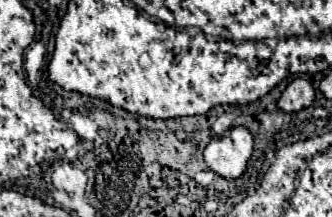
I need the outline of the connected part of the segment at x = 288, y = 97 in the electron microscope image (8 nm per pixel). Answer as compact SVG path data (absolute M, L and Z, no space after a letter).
M295 78L287 88L285 92L281 94L277 106L283 110L283 112L299 112L307 106L311 106L315 100L315 88L309 80L305 78Z

